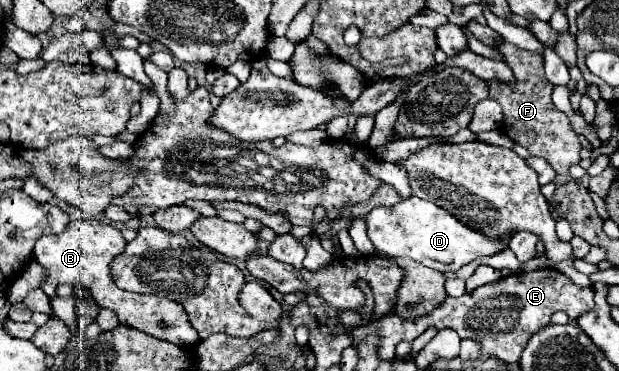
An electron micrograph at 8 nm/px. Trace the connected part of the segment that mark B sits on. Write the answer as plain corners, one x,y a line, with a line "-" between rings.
80,219
72,221
66,231
58,235
44,235
36,241
36,261
48,271
48,279
42,285
42,291
52,299
56,295
56,287
60,283
80,285
90,289
94,301
100,307
108,307
116,311
120,323
138,327
154,337
178,343
178,345
192,345
198,343
200,337
196,335
194,327
188,323
188,315
180,303
162,299
158,295
140,295
128,293
114,285
110,272
110,261
120,255
126,247
126,239
122,237
120,229
110,223
100,223
96,219

